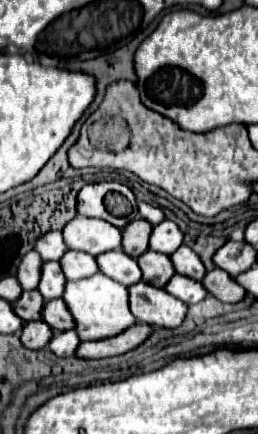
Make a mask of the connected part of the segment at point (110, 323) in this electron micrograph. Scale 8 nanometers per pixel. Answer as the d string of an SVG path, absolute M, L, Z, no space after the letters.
M94 274L90 278L80 280L66 280L62 300L66 302L72 318L74 318L74 330L78 332L78 338L84 340L102 340L110 338L114 334L120 334L128 326L136 322L136 318L130 312L128 306L128 288L114 282L112 278L106 278L104 274Z

